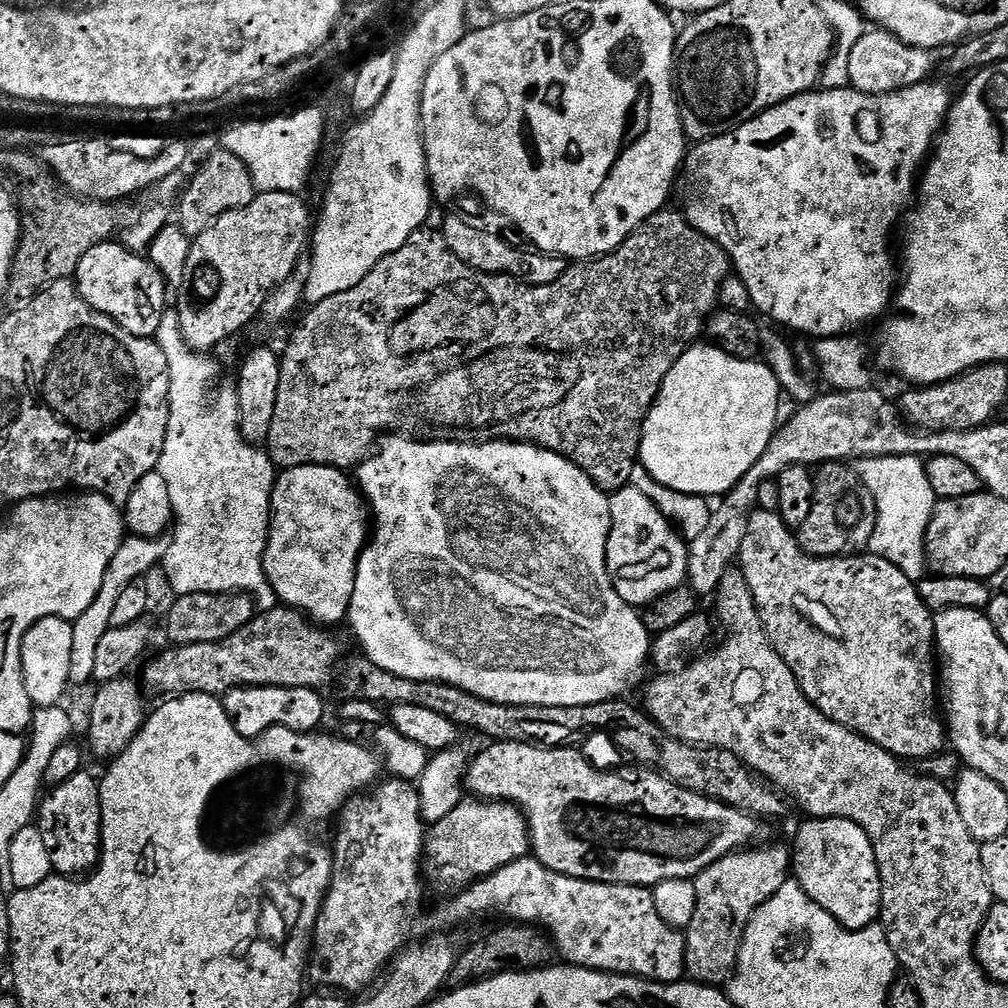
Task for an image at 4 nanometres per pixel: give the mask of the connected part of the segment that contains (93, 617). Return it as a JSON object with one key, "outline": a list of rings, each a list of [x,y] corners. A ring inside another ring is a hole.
{"outline":[[[125,535],[124,541],[118,546],[114,558],[106,570],[106,576],[102,578],[102,588],[98,590],[98,596],[81,616],[74,621],[74,650],[72,651],[72,674],[71,683],[84,684],[92,680],[94,674],[94,657],[98,654],[98,642],[102,642],[102,634],[106,634],[112,627],[110,614],[114,614],[114,602],[118,602],[118,594],[126,590],[128,584],[135,580],[147,577],[147,572],[152,567],[159,565],[164,559],[165,541],[150,536]]]}

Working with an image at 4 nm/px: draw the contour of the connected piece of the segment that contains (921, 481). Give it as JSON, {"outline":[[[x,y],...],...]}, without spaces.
{"outline":[[[914,455],[868,456],[866,459],[855,461],[854,467],[876,502],[876,524],[867,547],[869,553],[886,558],[892,565],[898,566],[913,582],[922,580],[928,570],[925,534],[928,532],[930,518],[938,503],[929,476],[926,474],[925,461]]]}

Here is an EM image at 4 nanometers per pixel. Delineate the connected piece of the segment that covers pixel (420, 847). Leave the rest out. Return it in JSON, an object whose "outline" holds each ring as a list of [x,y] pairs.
{"outline":[[[395,778],[385,779],[375,790],[369,791],[359,798],[349,800],[344,810],[350,817],[344,823],[348,827],[348,830],[341,832],[343,839],[339,839],[334,845],[332,885],[330,885],[328,892],[324,896],[324,904],[320,907],[320,913],[316,919],[316,931],[312,934],[312,946],[310,949],[308,971],[306,973],[307,979],[311,983],[313,980],[316,983],[313,985],[319,986],[321,989],[335,990],[341,994],[353,994],[352,992],[356,992],[355,994],[363,993],[365,990],[371,989],[381,979],[382,973],[392,963],[392,959],[417,938],[427,937],[433,929],[452,930],[448,928],[456,928],[459,924],[468,924],[471,920],[478,919],[479,916],[490,915],[491,912],[497,912],[498,915],[504,916],[500,918],[507,918],[512,922],[539,926],[541,929],[546,930],[552,938],[555,951],[559,955],[561,952],[568,959],[565,961],[569,965],[578,968],[593,968],[595,972],[610,972],[617,976],[639,976],[641,980],[655,980],[658,984],[679,984],[685,979],[686,942],[684,941],[684,932],[672,928],[666,922],[662,922],[661,916],[658,915],[658,906],[654,906],[652,888],[642,888],[639,884],[603,884],[602,882],[594,882],[593,880],[570,878],[566,874],[558,874],[554,870],[542,866],[540,860],[533,858],[531,855],[526,855],[521,860],[510,862],[510,866],[502,866],[502,870],[490,874],[486,879],[475,881],[470,887],[455,893],[451,897],[452,901],[445,908],[438,909],[433,914],[431,920],[430,917],[423,916],[420,913],[420,899],[424,896],[424,884],[420,881],[420,872],[422,876],[422,861],[426,856],[426,825],[420,813],[420,794],[417,785],[406,780],[398,780]]]}

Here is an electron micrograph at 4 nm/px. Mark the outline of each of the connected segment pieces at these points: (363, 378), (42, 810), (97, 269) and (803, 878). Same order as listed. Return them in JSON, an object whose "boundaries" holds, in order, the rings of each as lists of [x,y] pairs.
{"boundaries":[[[[661,210],[655,212],[639,228],[635,228],[613,252],[608,252],[604,256],[598,256],[595,260],[581,260],[569,263],[559,278],[542,286],[521,284],[513,276],[498,276],[494,272],[477,272],[469,264],[464,264],[460,261],[446,246],[446,238],[443,231],[436,229],[435,232],[432,226],[419,228],[414,234],[410,234],[410,238],[405,244],[398,246],[398,250],[394,250],[394,254],[386,254],[386,258],[382,258],[382,262],[378,262],[378,266],[374,266],[374,270],[370,270],[370,274],[366,274],[366,278],[362,278],[362,282],[358,282],[358,286],[350,286],[350,290],[342,290],[338,294],[330,294],[330,298],[322,298],[322,302],[311,305],[307,309],[308,313],[301,318],[300,325],[296,328],[296,333],[289,338],[288,345],[284,348],[284,356],[282,352],[282,355],[279,357],[280,381],[278,382],[278,402],[274,402],[274,422],[270,422],[270,434],[266,441],[268,457],[272,459],[273,464],[281,469],[300,467],[303,464],[324,464],[327,467],[352,470],[363,464],[373,449],[377,447],[378,441],[381,439],[380,432],[384,432],[383,434],[403,434],[409,438],[419,438],[425,442],[430,440],[455,440],[462,444],[471,444],[473,442],[487,442],[490,440],[511,440],[513,442],[535,444],[537,448],[549,448],[552,452],[558,452],[570,462],[578,465],[605,492],[611,494],[620,491],[621,488],[629,483],[631,471],[638,465],[640,435],[642,434],[644,418],[652,409],[652,403],[656,401],[656,396],[660,393],[660,387],[664,385],[666,374],[670,374],[674,362],[678,362],[678,358],[684,353],[685,348],[701,339],[709,316],[717,311],[720,303],[720,287],[722,282],[730,274],[730,261],[726,250],[722,250],[722,246],[718,246],[718,242],[706,238],[706,234],[702,234],[694,225],[688,223],[684,218],[683,211],[668,211]]],[[[81,770],[61,785],[53,787],[49,796],[39,801],[38,827],[46,842],[53,869],[69,878],[88,874],[100,863],[100,785],[97,777]]],[[[109,242],[94,246],[82,257],[74,277],[76,291],[91,308],[106,314],[130,334],[145,338],[155,337],[158,326],[169,307],[169,285],[165,283],[163,274],[148,258],[137,254],[123,243],[122,245],[116,243]]],[[[815,817],[805,819],[805,821],[797,830],[794,846],[792,845],[792,864],[797,884],[815,904],[822,906],[848,931],[857,932],[860,929],[873,927],[879,921],[883,887],[869,835],[857,823],[850,822],[849,819]]]]}

